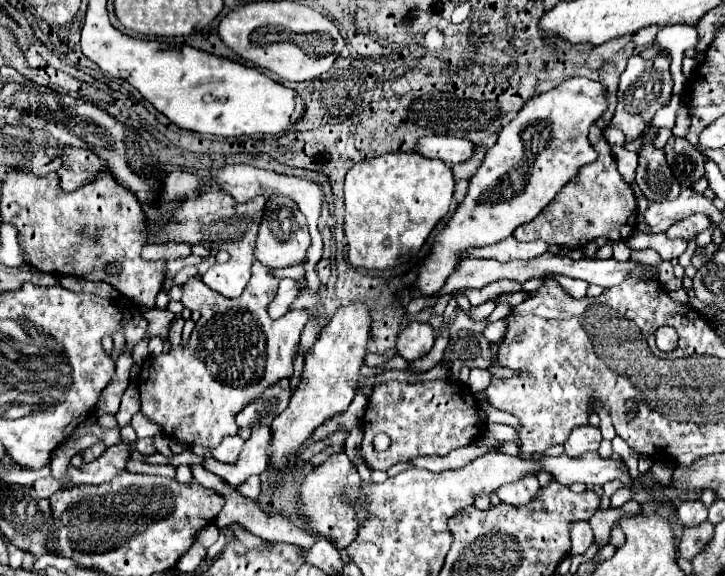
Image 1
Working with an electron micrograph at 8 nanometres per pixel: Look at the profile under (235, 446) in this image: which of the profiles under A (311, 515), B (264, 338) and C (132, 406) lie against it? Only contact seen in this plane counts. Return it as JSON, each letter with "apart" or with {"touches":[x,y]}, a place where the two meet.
{"A":"apart","B":{"touches":[222,440]},"C":"apart"}

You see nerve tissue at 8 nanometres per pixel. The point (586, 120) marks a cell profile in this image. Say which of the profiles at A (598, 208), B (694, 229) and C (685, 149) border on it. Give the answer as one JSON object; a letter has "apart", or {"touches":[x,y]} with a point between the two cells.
{"A":{"touches":[568,181]},"B":"apart","C":"apart"}

